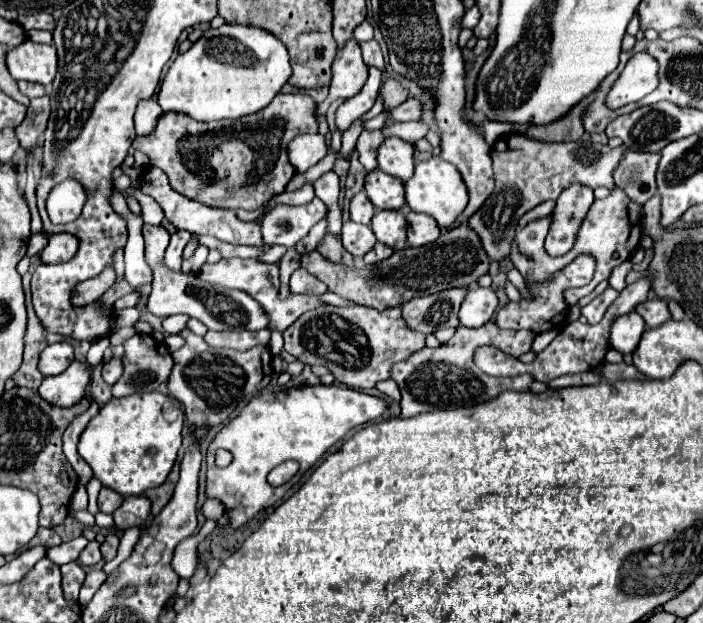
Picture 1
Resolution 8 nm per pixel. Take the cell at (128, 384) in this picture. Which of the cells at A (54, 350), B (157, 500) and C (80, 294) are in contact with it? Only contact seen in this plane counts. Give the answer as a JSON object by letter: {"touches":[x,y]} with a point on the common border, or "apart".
{"A":"apart","B":"apart","C":"apart"}

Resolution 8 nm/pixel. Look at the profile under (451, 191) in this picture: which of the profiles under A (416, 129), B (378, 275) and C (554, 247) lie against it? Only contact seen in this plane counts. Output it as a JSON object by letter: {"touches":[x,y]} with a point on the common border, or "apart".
{"A":"apart","B":{"touches":[451,226]},"C":"apart"}

